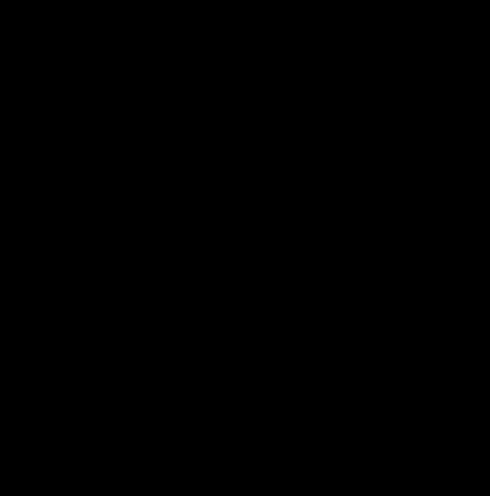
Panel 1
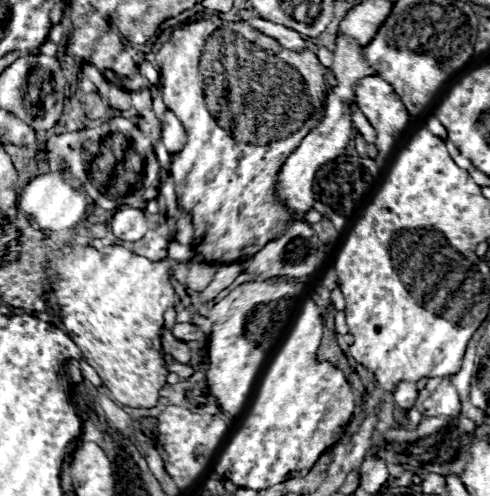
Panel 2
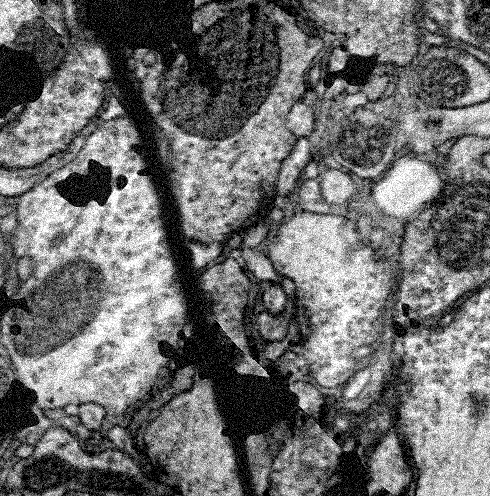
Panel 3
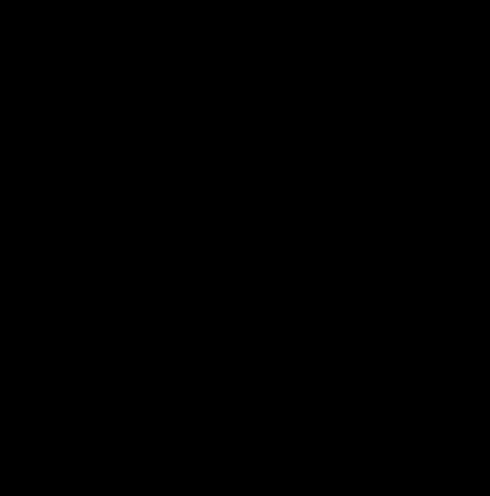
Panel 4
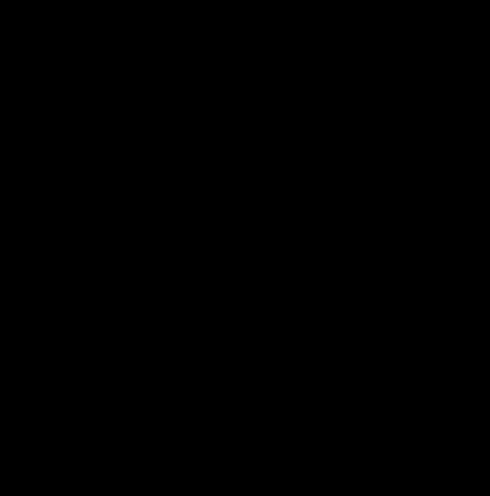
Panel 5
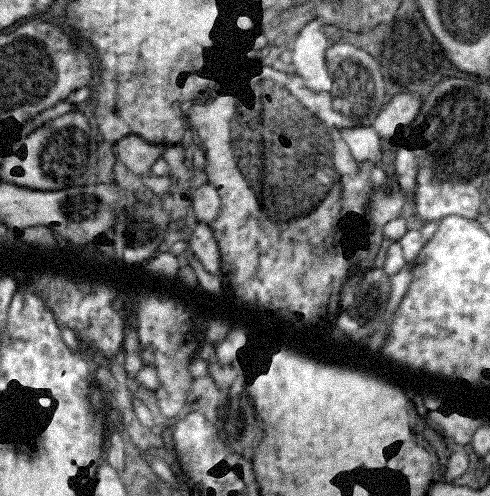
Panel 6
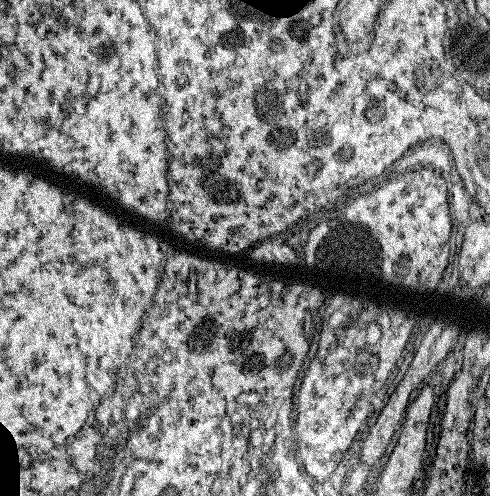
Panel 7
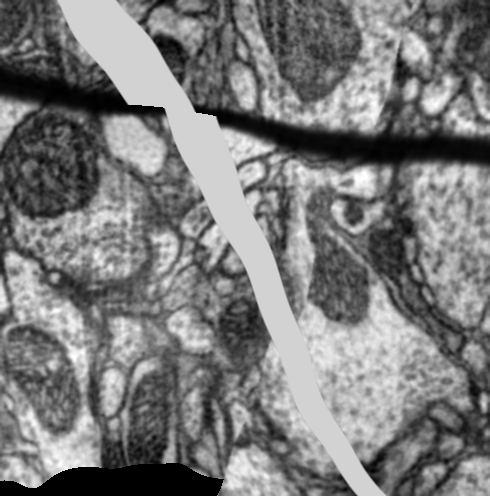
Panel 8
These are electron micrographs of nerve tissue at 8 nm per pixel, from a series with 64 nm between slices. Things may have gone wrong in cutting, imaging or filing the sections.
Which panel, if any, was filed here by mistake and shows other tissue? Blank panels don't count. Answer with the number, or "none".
7

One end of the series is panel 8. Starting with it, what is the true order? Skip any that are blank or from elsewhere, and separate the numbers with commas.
8, 6, 3, 2

